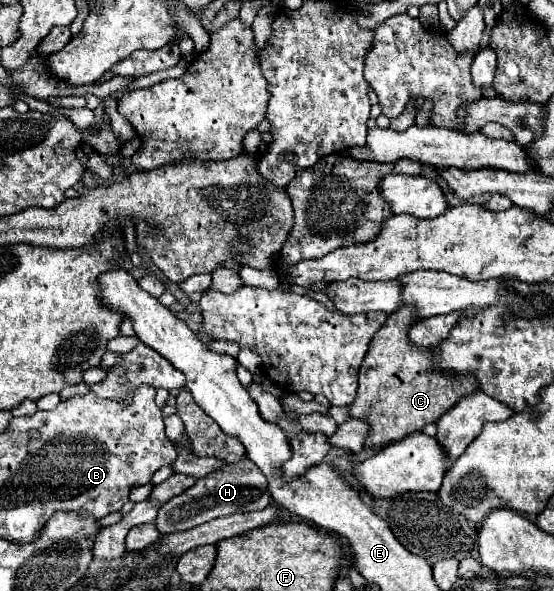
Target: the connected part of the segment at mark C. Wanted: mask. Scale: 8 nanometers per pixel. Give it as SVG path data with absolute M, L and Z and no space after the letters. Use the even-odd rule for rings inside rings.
M407 305L391 313L385 325L375 333L359 369L357 397L349 405L349 415L369 425L369 437L365 439L367 449L377 449L421 431L427 423L435 423L443 413L457 405L461 397L477 391L475 377L453 377L433 369L433 353L409 343L407 331L413 323L417 323L417 319Z

